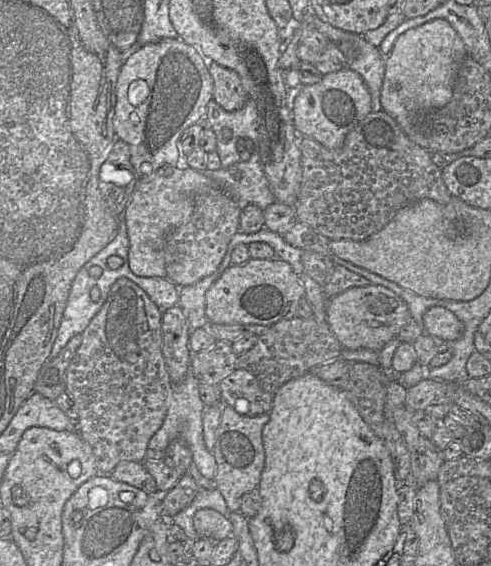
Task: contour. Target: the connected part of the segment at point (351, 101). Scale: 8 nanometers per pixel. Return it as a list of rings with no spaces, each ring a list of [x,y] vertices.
[[[345,67],[294,92],[292,118],[300,137],[310,137],[328,149],[343,146],[347,134],[371,112],[370,92],[358,73]]]

